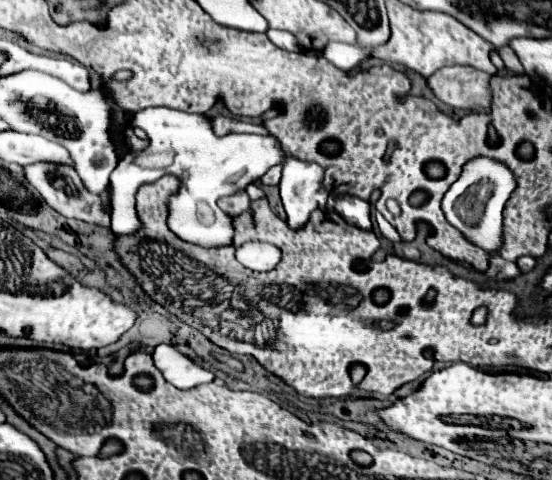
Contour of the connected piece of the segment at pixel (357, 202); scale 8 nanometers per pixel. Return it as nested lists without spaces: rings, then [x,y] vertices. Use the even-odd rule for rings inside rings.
[[[334,195],[330,201],[330,209],[334,209],[346,223],[358,225],[364,231],[372,231],[370,203],[352,195]]]

